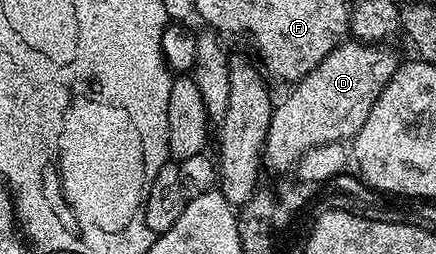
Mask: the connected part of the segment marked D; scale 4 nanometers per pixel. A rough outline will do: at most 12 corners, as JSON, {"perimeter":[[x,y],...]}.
{"perimeter":[[341,42],[275,103],[267,169],[355,138],[398,65]]}

